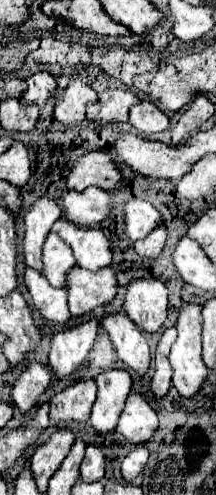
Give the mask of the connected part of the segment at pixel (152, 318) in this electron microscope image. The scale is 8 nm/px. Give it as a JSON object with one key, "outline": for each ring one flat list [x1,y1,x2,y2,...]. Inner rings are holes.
{"outline":[[133,278,125,292,125,304,123,310,129,314,129,318,145,332,157,332,161,324,167,318,167,286,161,278]]}

